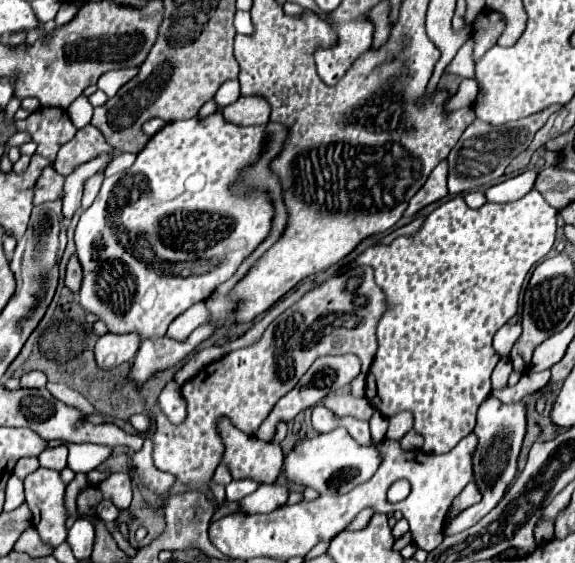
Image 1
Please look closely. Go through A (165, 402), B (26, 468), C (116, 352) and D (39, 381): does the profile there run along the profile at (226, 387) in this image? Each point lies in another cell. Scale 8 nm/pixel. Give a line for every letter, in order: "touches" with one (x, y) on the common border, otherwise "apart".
A: touches (165, 413)
B: apart
C: apart
D: apart

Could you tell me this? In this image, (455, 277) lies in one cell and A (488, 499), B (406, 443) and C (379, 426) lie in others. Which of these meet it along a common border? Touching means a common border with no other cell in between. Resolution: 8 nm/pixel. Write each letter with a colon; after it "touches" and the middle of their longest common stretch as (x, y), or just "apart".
A: touches (477, 413)
B: touches (420, 435)
C: touches (381, 413)

